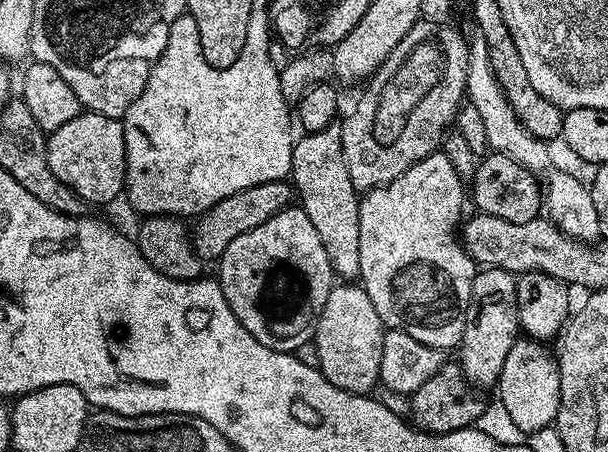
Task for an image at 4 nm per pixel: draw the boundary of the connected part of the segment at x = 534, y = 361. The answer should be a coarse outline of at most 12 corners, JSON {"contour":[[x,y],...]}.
{"contour":[[518,337],[498,401],[525,435],[551,426],[561,401],[555,354]]}

